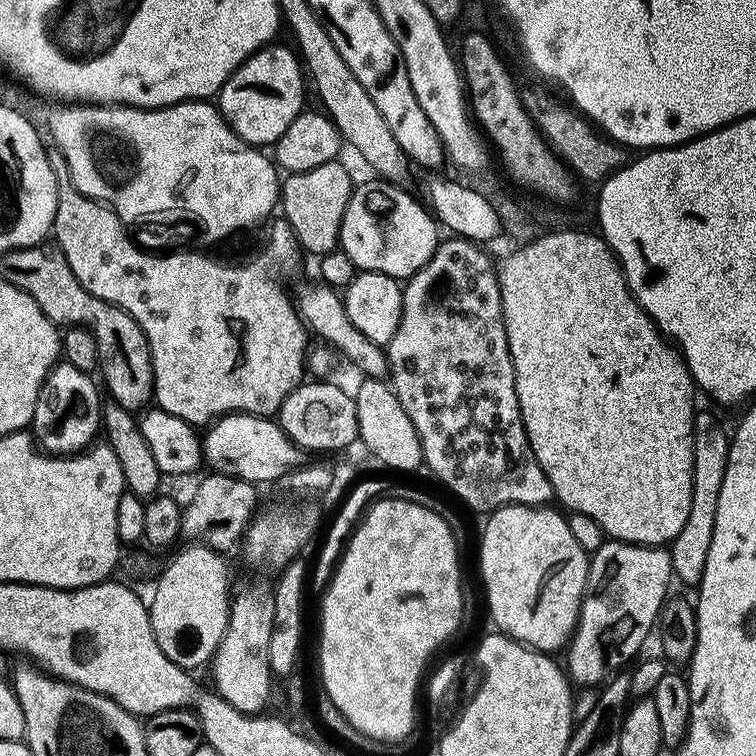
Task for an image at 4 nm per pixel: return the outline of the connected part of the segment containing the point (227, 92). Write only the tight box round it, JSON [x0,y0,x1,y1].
[219,42,306,145]

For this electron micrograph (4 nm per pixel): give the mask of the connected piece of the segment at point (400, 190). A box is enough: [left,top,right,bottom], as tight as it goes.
[339,178,442,276]

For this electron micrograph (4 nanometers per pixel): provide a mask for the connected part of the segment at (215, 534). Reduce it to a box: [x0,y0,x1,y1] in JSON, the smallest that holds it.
[183,474,258,554]

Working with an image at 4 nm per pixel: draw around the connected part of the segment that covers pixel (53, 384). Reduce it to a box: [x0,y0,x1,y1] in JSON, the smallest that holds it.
[30,362,102,454]

